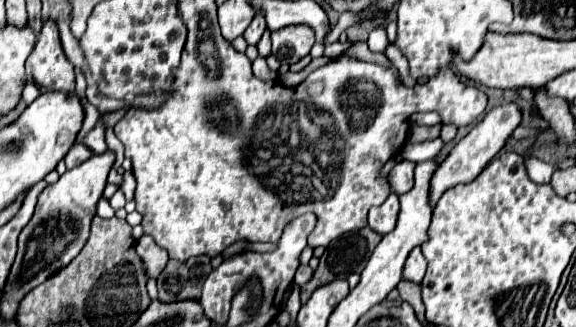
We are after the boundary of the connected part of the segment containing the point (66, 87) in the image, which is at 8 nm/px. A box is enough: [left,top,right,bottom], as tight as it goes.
[25,21,75,91]

